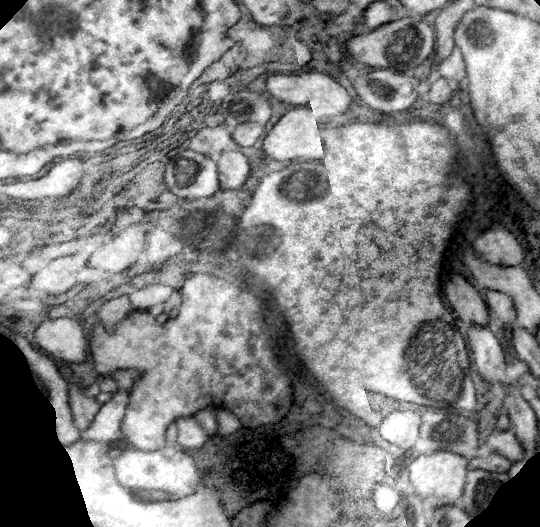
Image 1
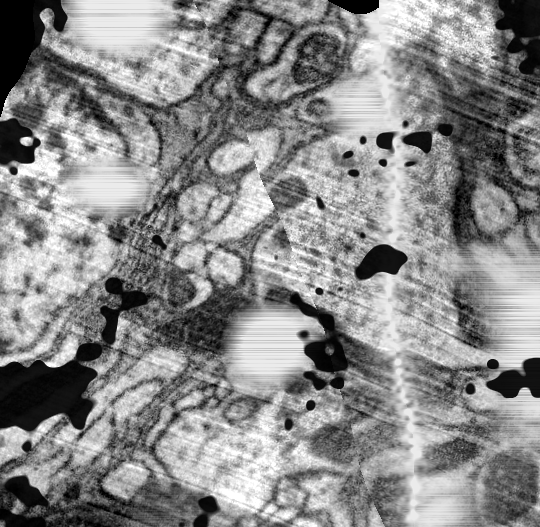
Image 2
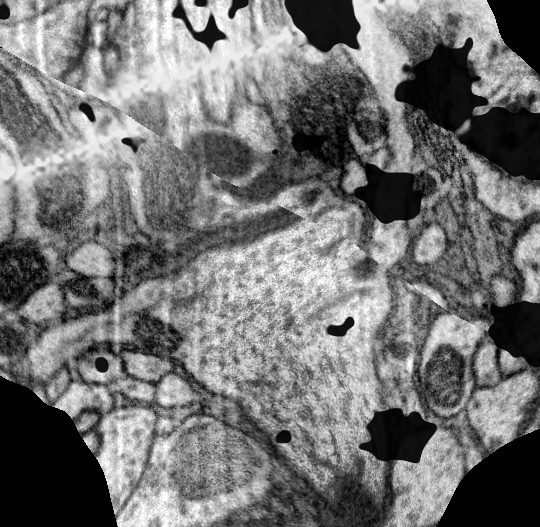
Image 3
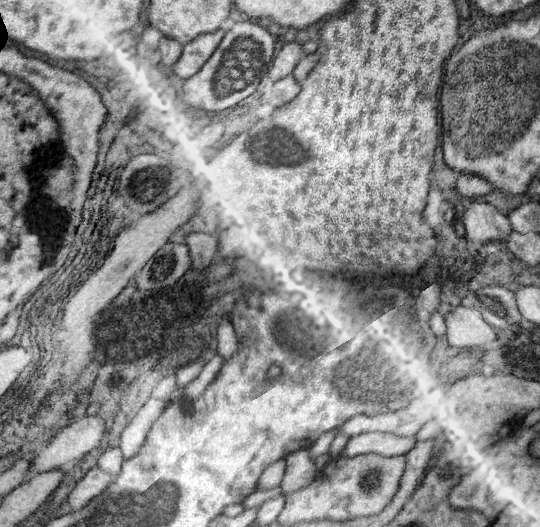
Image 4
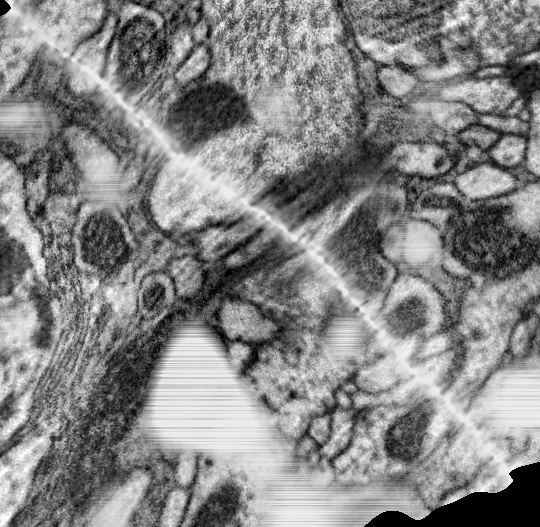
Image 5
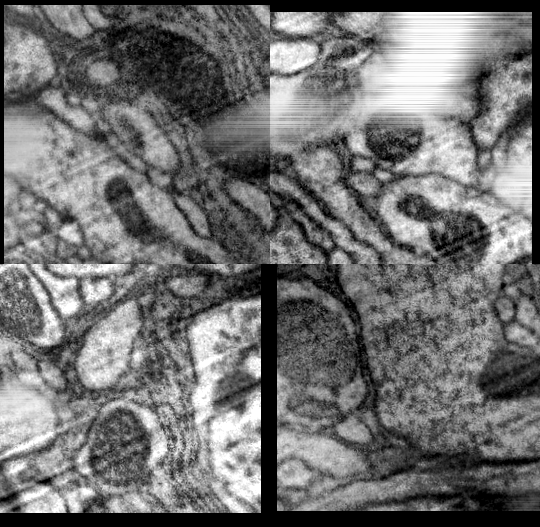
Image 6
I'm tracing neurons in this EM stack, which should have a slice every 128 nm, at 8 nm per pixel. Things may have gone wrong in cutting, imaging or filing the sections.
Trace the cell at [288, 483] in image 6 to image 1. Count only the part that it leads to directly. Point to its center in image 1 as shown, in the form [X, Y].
[494, 246]

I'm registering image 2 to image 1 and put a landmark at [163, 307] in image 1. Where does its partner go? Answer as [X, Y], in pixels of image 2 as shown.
[207, 406]

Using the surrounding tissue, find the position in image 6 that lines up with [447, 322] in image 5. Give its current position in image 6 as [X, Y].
[364, 155]

